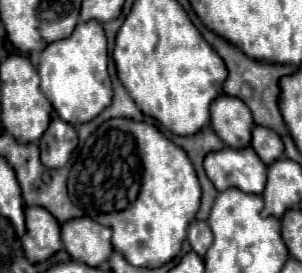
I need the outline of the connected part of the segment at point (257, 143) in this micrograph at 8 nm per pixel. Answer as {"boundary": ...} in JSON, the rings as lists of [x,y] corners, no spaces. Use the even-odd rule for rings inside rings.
{"boundary":[[[255,127],[253,129],[253,139],[251,139],[251,147],[255,149],[255,153],[263,159],[265,165],[271,165],[273,161],[277,161],[283,153],[283,141],[279,139],[279,135],[267,127]]]}

